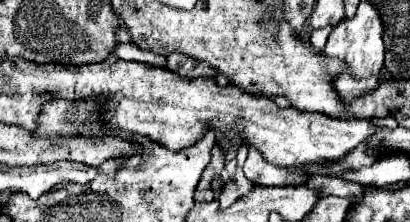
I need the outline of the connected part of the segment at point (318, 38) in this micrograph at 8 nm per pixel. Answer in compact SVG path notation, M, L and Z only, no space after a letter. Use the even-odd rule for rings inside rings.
M325 26L325 28L319 28L319 30L313 30L309 42L311 42L311 46L313 46L317 52L321 52L321 50L325 48L325 42L327 42L327 36L329 36L331 30L333 30L331 26Z

